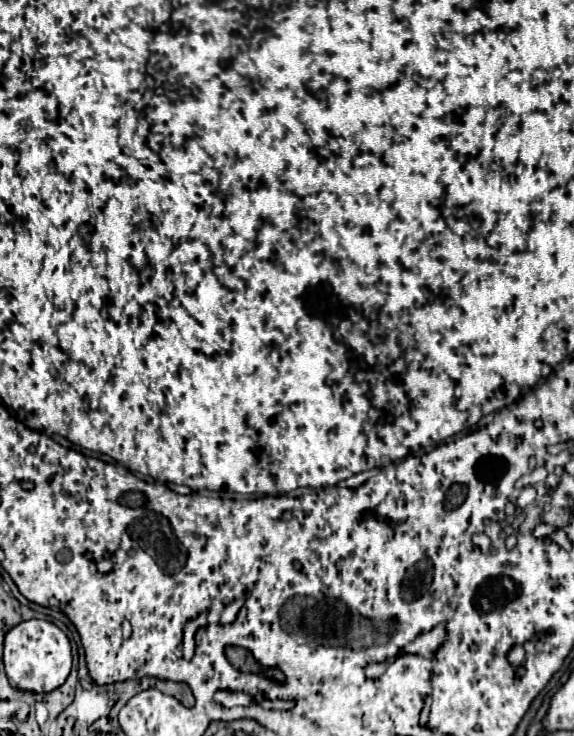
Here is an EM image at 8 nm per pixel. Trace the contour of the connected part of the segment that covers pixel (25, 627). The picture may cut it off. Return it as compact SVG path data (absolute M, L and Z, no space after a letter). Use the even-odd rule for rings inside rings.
M24 620L4 636L4 672L12 686L46 694L60 688L72 670L72 646L68 636L48 620Z

